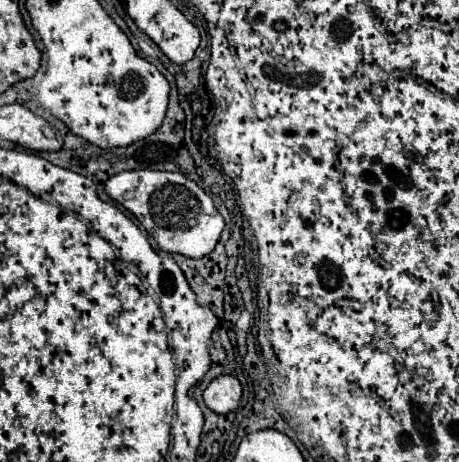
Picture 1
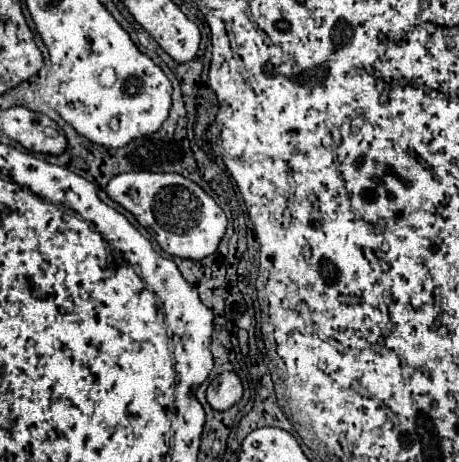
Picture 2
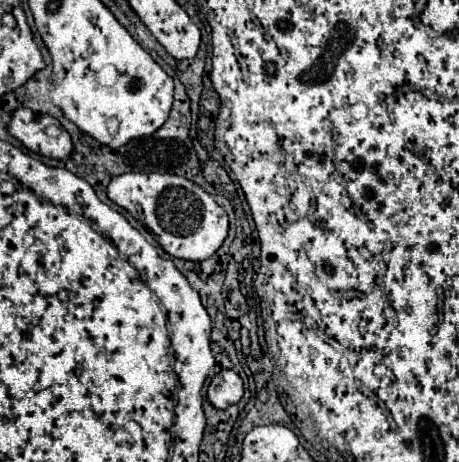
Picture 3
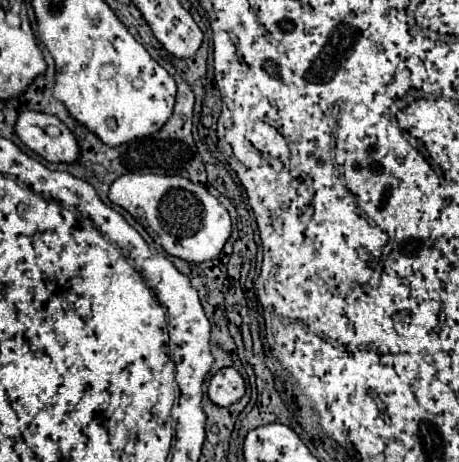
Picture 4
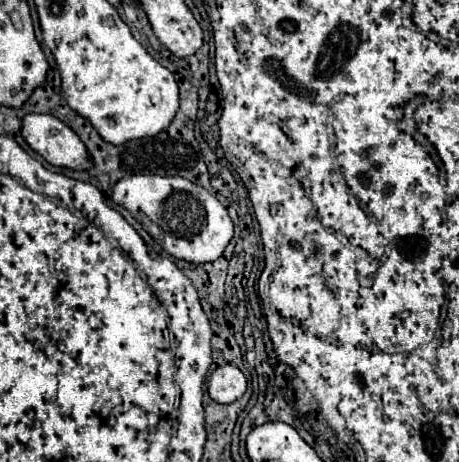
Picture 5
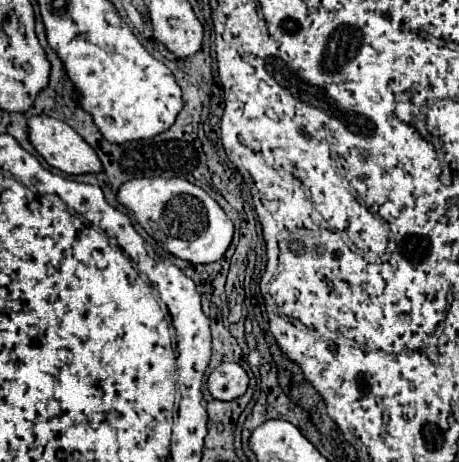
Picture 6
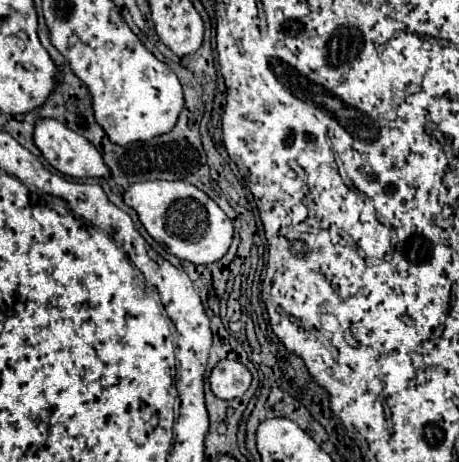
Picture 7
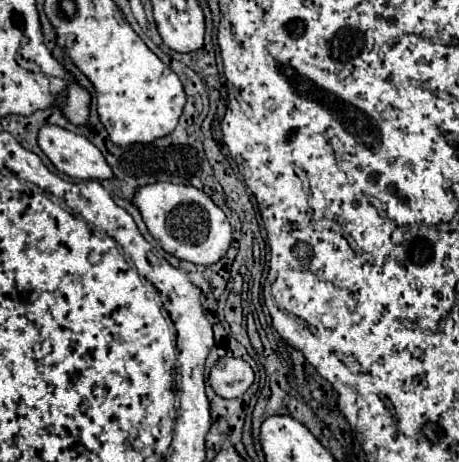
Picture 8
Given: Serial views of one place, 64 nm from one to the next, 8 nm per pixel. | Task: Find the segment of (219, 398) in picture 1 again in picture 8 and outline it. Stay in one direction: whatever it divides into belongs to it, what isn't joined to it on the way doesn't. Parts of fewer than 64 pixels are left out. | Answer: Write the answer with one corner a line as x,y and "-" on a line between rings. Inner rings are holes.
220,358
208,376
212,390
222,398
238,398
242,396
250,384
254,382
254,372
250,364
242,358

